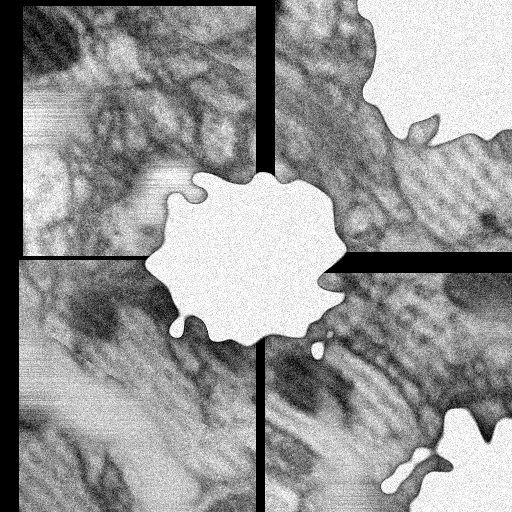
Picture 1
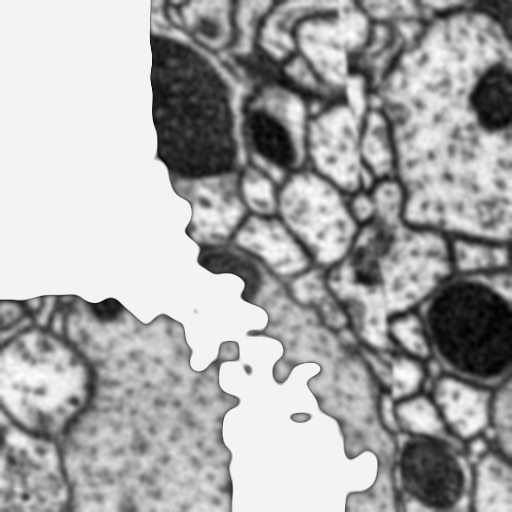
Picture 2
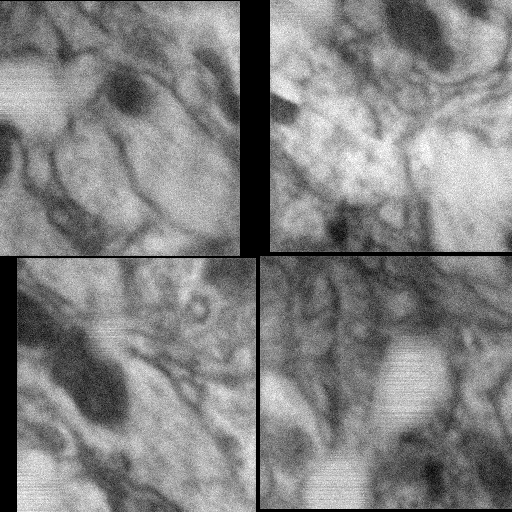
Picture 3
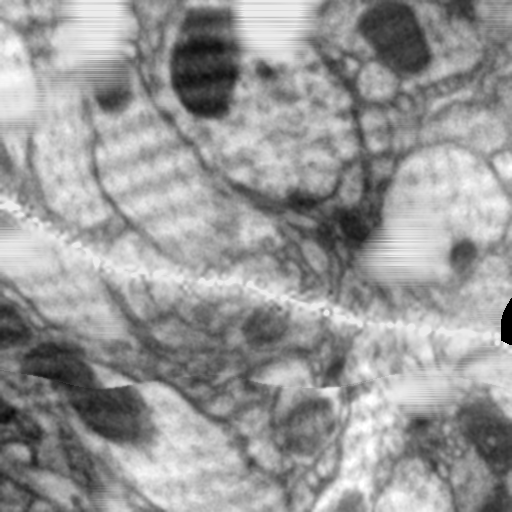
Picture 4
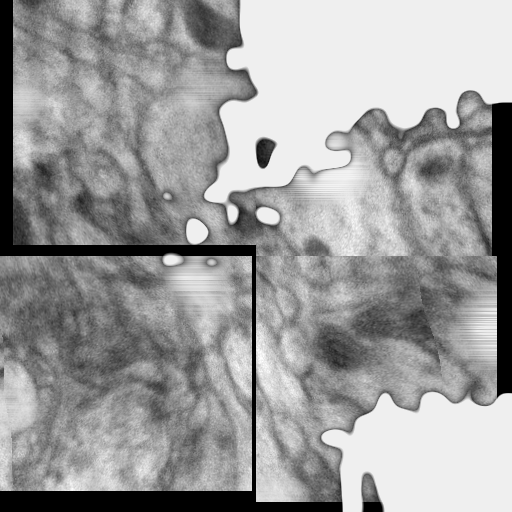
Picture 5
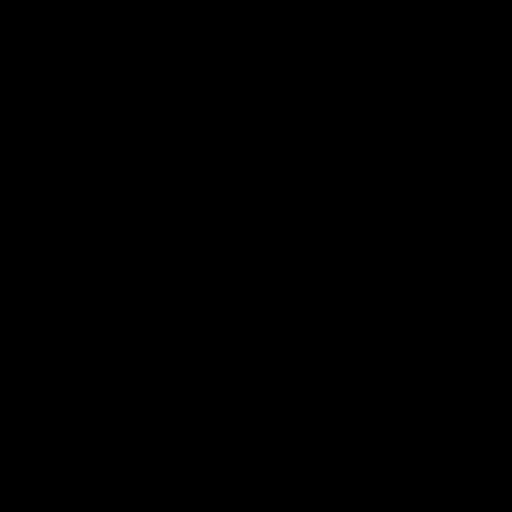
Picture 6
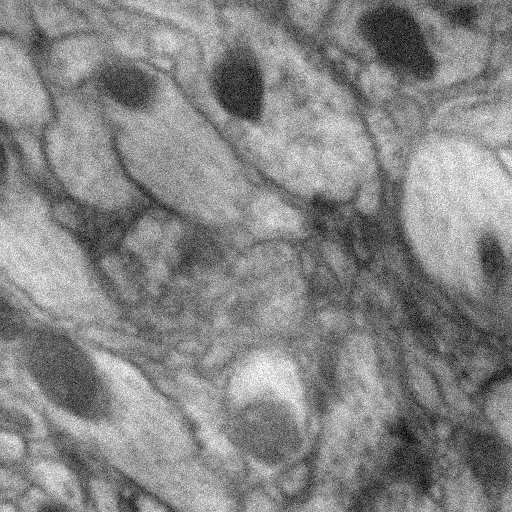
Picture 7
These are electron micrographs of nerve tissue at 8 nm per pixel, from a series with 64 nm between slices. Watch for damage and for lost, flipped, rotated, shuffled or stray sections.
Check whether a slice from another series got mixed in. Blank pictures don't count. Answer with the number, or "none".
2

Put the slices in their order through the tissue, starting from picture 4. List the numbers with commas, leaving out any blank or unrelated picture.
4, 7, 3, 5, 1

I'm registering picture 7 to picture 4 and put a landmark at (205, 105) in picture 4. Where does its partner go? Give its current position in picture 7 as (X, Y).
(241, 108)

